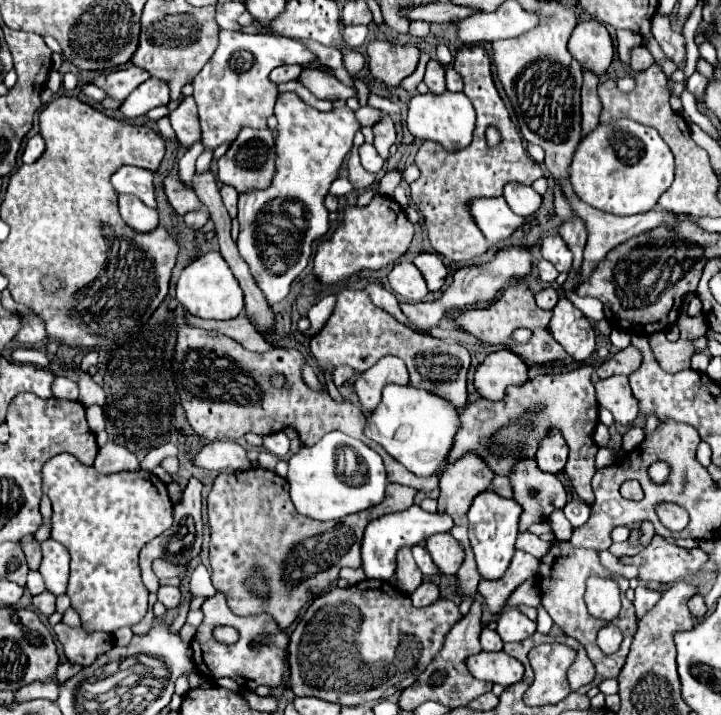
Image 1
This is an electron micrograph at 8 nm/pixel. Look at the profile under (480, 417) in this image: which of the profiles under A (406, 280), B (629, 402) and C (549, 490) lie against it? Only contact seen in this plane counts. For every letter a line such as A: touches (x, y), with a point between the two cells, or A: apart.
A: apart
B: touches (595, 393)
C: touches (517, 462)

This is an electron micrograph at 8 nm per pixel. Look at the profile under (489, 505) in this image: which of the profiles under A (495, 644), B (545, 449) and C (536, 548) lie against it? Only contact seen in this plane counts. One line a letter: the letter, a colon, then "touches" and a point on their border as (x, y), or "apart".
A: apart
B: apart
C: touches (515, 541)

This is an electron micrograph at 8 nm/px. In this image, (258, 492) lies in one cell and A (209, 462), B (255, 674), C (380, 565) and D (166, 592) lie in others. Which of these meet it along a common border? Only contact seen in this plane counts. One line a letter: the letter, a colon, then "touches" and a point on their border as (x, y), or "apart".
A: touches (234, 471)
B: touches (249, 615)
C: touches (374, 519)
D: apart

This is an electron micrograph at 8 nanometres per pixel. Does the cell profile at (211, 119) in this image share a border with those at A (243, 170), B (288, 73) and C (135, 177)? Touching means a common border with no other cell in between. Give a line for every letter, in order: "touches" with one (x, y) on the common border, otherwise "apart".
A: touches (249, 127)
B: touches (281, 65)
C: apart

